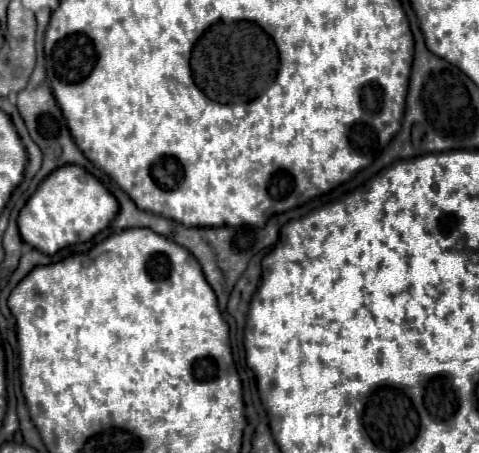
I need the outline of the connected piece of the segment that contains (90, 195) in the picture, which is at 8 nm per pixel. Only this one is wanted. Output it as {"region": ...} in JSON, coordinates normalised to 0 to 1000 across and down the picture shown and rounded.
{"region":[[[142,362],[113,375],[88,397],[75,428],[42,464],[38,503],[50,534],[71,543],[88,561],[113,565],[138,543],[192,530],[238,486],[246,464],[246,442],[205,393],[184,384],[171,366]]]}

